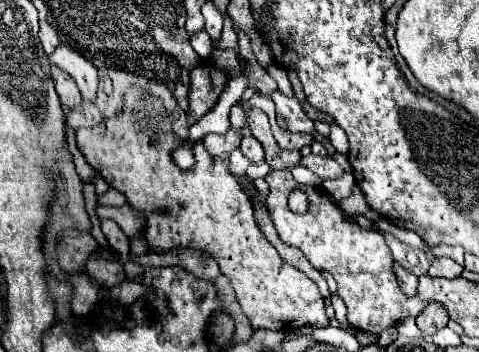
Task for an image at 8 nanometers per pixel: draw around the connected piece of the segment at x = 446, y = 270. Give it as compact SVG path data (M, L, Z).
M437 258L429 268L429 274L433 278L459 278L461 272L463 268L451 258Z

